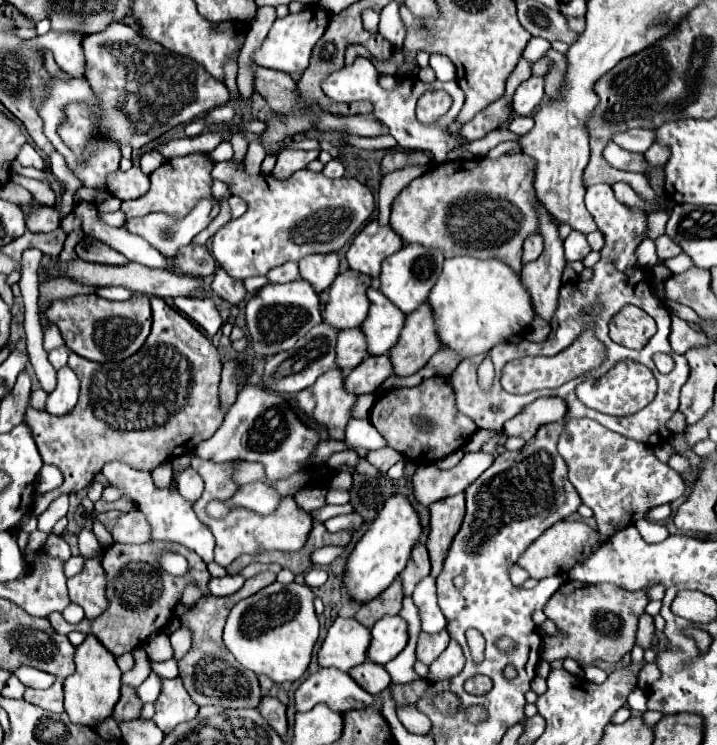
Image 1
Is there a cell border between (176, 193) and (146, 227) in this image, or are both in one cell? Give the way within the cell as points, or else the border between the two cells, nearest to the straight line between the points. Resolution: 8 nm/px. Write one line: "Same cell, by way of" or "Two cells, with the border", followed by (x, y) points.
Two cells, with the border (154, 213), (163, 212), (164, 214), (174, 215), (175, 217), (181, 218), (186, 217), (195, 208), (197, 201), (203, 199), (210, 199), (215, 202)

